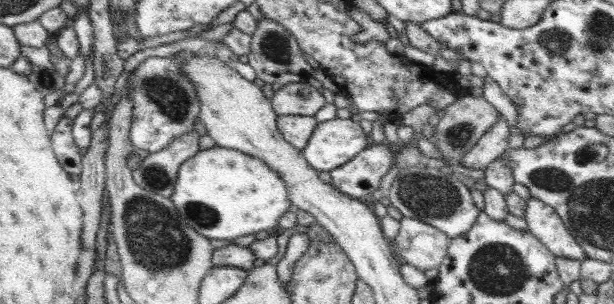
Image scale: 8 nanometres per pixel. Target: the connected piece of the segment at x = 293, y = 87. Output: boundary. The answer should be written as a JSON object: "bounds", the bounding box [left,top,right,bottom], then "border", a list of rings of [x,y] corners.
{"bounds":[271,82,325,116],"border":[[[308,82],[281,85],[271,99],[276,115],[314,116],[325,102],[322,93]]]}

